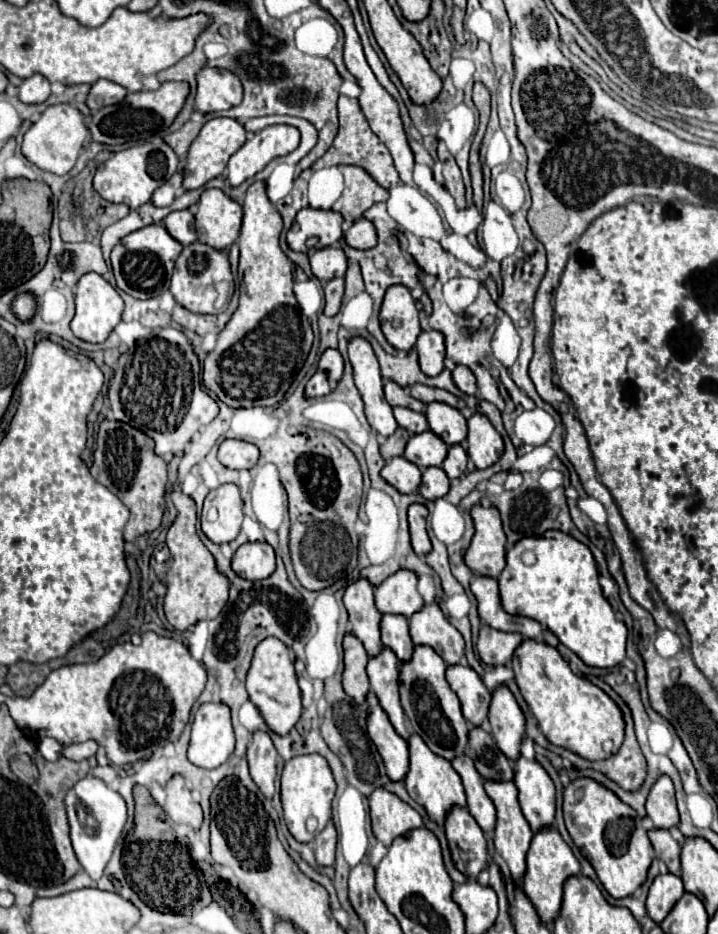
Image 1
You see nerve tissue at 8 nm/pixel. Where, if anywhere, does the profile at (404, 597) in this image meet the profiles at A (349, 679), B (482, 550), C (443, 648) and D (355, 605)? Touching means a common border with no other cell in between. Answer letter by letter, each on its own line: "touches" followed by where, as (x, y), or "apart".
A: apart
B: apart
C: touches (416, 611)
D: touches (374, 602)

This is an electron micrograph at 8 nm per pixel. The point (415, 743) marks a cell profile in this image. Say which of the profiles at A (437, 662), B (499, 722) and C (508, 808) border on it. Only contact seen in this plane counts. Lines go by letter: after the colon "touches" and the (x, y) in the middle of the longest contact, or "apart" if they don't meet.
A: touches (429, 747)
B: apart
C: apart

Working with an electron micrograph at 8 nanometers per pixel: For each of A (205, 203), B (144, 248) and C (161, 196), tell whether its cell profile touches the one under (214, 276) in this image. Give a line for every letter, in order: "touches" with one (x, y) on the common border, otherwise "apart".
A: touches (211, 246)
B: touches (173, 268)
C: apart

